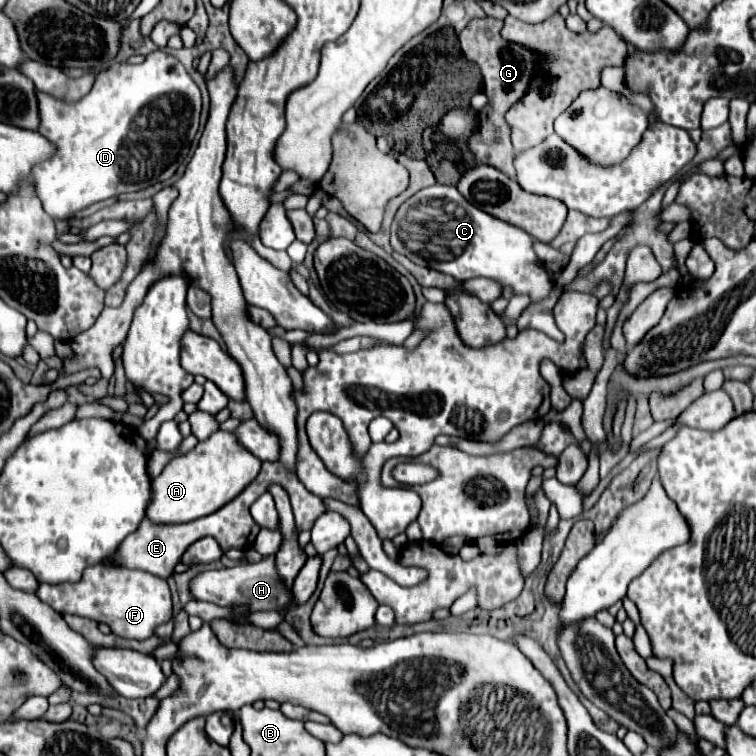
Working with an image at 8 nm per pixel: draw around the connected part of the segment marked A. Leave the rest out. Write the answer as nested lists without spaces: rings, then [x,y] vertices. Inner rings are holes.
[[[218,431],[210,439],[198,443],[186,455],[174,457],[164,471],[152,479],[154,499],[146,515],[154,523],[188,523],[206,517],[240,495],[256,479],[260,465],[262,461],[242,447],[234,433]]]

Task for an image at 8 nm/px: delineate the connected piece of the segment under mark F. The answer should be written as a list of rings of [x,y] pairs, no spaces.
[[[102,563],[88,567],[76,583],[40,583],[36,595],[58,613],[72,613],[106,623],[114,635],[126,639],[148,639],[154,635],[154,627],[172,619],[172,597],[168,583],[162,577],[114,569]]]

